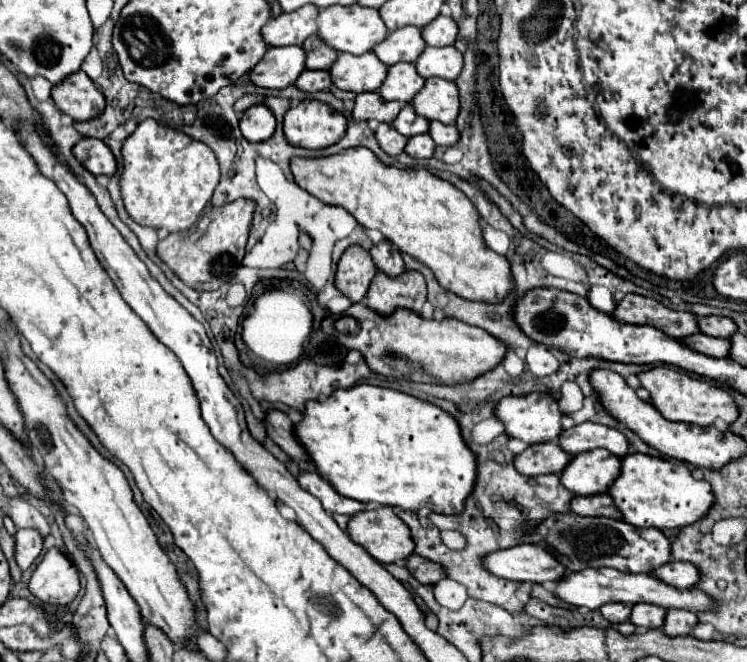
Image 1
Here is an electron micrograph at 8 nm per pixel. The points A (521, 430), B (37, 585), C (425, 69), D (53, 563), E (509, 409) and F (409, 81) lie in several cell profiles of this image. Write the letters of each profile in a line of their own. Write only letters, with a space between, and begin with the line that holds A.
A E
B D
C
F

